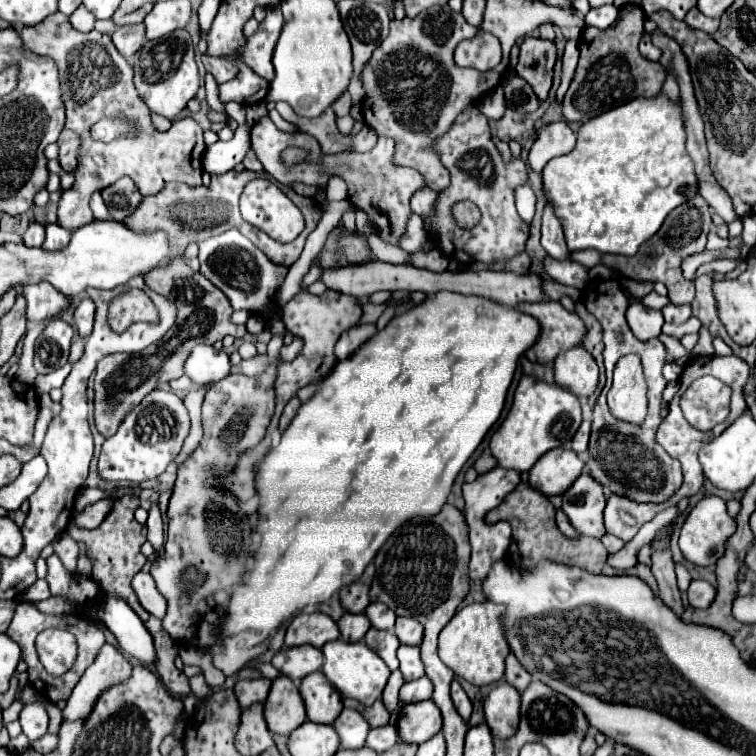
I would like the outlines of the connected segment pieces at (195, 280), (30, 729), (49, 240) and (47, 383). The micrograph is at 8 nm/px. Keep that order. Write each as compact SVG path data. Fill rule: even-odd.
M172 261L166 267L152 269L150 273L144 275L144 281L158 295L174 301L178 317L172 329L166 333L166 337L150 345L148 349L132 355L126 353L106 355L98 363L94 379L94 421L102 437L112 437L118 429L118 423L126 417L126 413L130 413L134 405L138 405L144 399L144 395L154 391L158 385L184 375L184 363L194 345L198 343L214 345L216 341L222 341L226 335L242 339L248 333L244 325L234 325L230 321L232 305L226 299L226 295L218 287L214 287L202 273L192 271L184 261ZM108 399L116 399L118 403L112 413L108 413L106 407Z
M38 703L26 705L22 715L20 715L20 723L22 723L22 731L28 737L28 741L34 743L40 737L44 737L48 731L48 713Z
M48 223L46 225L46 241L44 241L44 249L48 251L60 251L68 245L70 241L70 231L62 229L58 223Z
M66 363L62 369L58 369L58 371L50 373L50 375L42 375L42 377L38 377L38 379L36 379L36 383L42 383L42 389L44 389L44 391L50 391L50 389L62 387L64 377L70 373L70 369L72 369L72 365L68 365L68 363Z

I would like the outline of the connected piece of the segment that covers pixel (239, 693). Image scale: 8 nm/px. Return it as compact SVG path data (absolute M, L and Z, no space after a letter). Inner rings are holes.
M242 679L242 681L236 681L234 685L234 693L238 697L238 703L240 707L250 707L252 703L264 703L266 697L268 697L268 691L270 691L270 685L272 681L270 679Z

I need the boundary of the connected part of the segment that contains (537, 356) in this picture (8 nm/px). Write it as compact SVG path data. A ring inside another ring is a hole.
M540 301L540 303L522 303L520 311L536 317L540 321L542 333L534 347L526 351L530 361L548 365L568 349L582 345L586 327L576 313L566 311L558 301Z

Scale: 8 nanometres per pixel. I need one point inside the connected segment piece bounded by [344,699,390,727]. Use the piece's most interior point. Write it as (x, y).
(377, 715)

